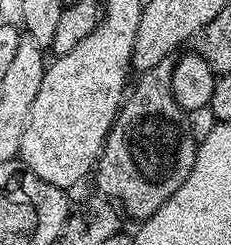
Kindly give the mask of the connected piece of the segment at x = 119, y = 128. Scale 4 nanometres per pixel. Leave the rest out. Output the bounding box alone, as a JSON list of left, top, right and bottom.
[93,59,197,221]

